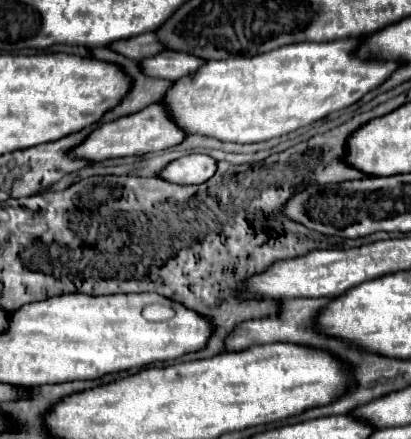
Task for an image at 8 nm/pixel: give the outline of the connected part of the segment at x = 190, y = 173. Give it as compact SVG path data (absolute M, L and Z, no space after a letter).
M194 153L172 161L160 175L170 183L198 185L208 181L214 173L216 173L216 159L212 159L210 155Z

